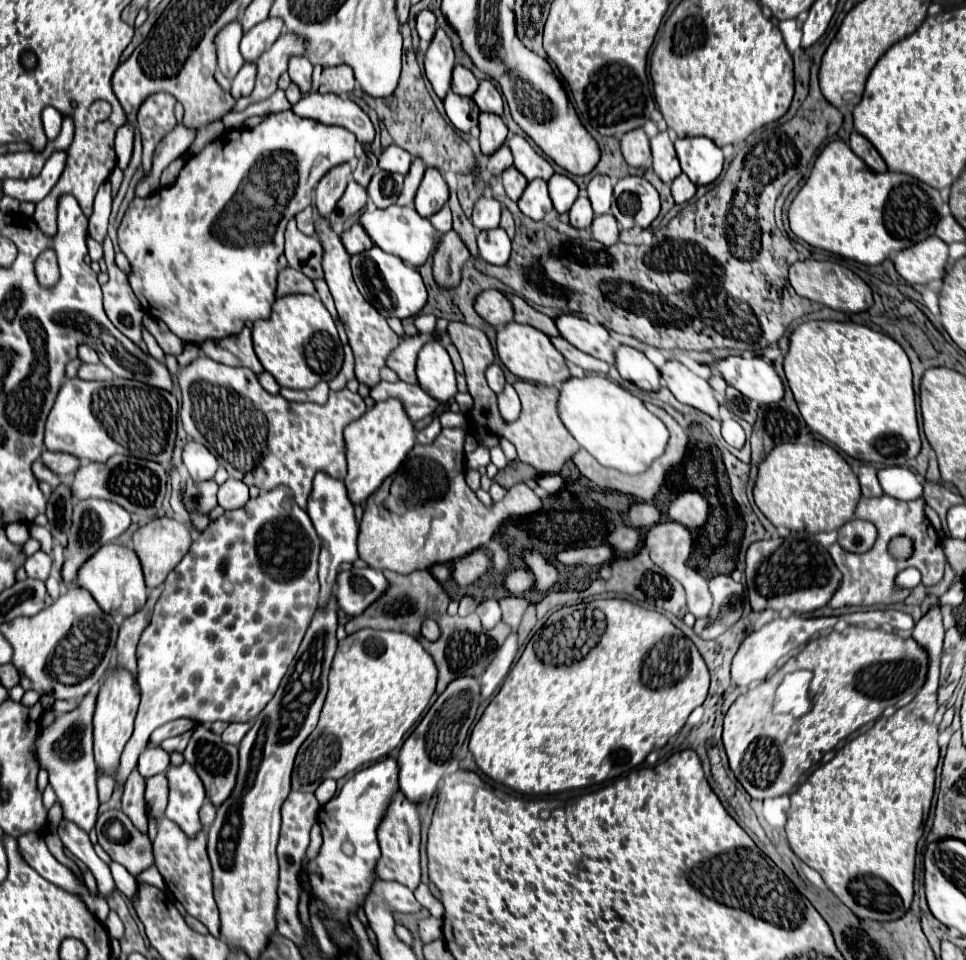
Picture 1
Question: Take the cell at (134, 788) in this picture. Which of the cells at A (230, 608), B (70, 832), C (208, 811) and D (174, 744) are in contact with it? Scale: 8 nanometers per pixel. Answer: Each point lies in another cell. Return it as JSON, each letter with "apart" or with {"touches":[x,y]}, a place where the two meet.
{"A":{"touches":[127,777]},"B":"apart","C":"apart","D":"apart"}

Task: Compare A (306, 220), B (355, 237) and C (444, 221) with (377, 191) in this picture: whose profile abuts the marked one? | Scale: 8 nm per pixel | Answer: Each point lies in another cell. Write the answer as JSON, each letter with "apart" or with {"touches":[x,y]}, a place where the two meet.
{"A":"apart","B":"apart","C":"apart"}

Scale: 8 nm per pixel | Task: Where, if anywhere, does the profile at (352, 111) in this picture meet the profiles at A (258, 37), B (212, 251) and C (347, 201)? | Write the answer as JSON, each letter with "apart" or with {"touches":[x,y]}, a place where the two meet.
{"A":"apart","B":{"touches":[326,124]},"C":"apart"}

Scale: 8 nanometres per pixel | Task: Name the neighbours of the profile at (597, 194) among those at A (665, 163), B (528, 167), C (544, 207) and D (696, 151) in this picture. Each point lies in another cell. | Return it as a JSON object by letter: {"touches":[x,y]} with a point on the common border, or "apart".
{"A":"apart","B":"apart","C":"apart","D":"apart"}

